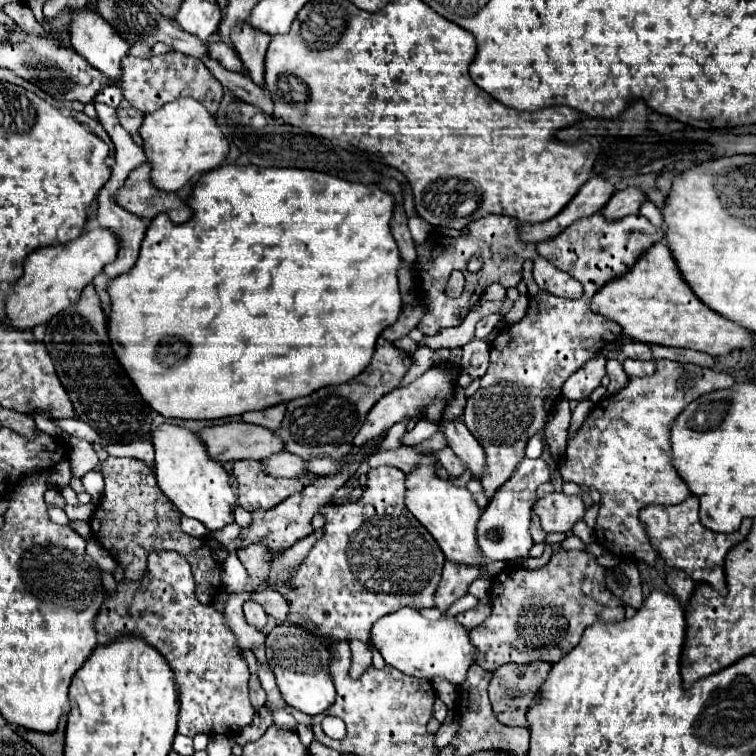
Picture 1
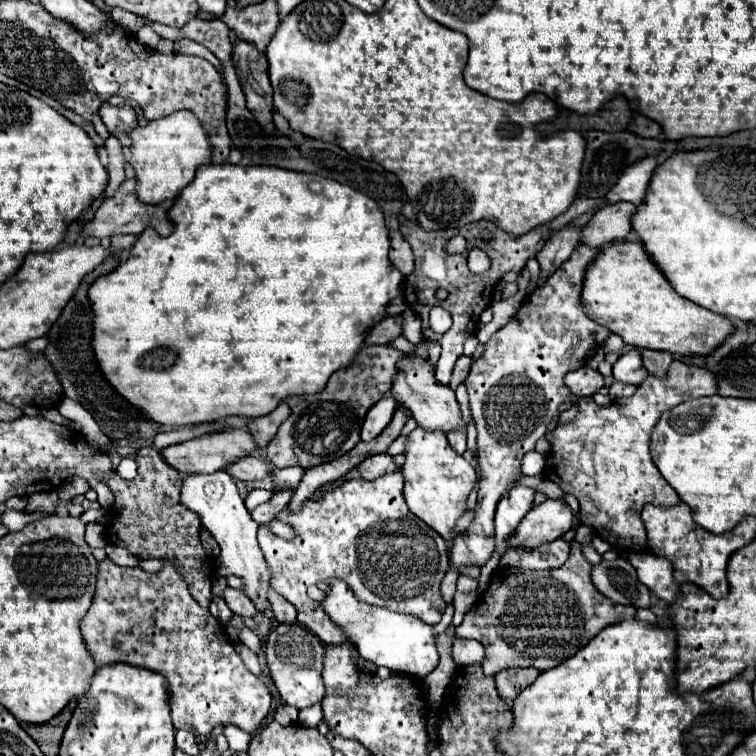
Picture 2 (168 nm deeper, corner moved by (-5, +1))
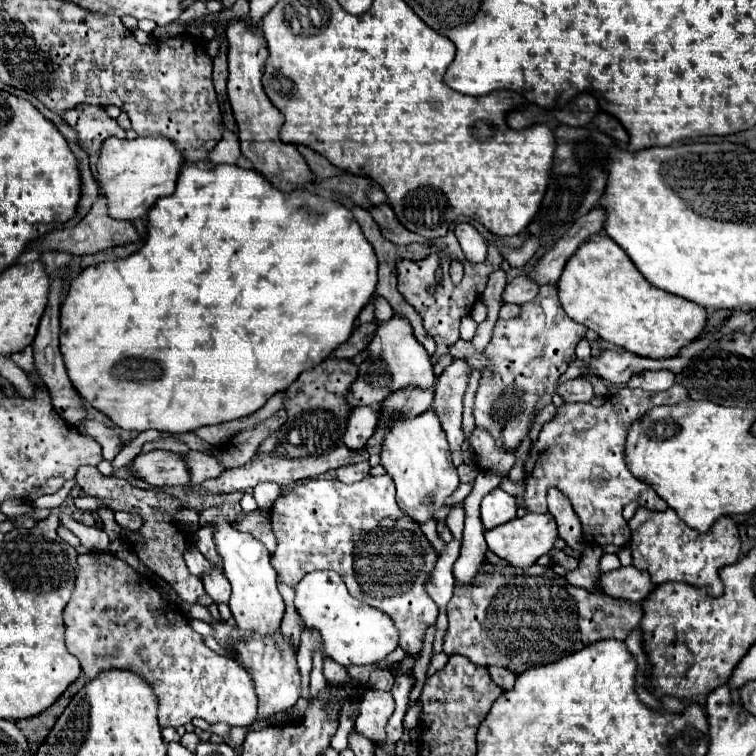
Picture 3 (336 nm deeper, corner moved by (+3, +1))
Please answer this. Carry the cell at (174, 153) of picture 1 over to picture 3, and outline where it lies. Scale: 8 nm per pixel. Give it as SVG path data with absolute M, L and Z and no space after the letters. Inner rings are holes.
M164 136L118 140L106 138L98 154L98 180L100 194L108 200L108 216L114 220L136 220L148 212L158 198L174 194L174 184L184 156Z

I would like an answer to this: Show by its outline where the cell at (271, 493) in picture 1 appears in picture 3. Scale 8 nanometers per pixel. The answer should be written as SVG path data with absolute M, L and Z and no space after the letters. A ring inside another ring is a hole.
M254 510L254 512L242 514L240 522L236 522L236 524L238 524L238 530L240 530L240 532L252 534L252 536L258 538L260 542L264 542L264 546L268 548L270 554L274 552L274 548L276 548L276 538L274 538L272 528L270 528L270 516L268 516L268 512Z

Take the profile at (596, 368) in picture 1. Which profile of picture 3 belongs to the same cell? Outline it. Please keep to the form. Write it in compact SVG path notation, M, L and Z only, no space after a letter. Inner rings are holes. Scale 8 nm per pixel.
M566 380L558 386L558 394L566 404L590 402L594 398L594 388L588 380Z

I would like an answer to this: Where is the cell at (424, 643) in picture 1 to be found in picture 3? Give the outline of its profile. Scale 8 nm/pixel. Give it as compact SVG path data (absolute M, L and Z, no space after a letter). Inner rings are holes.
M332 570L310 572L304 576L304 580L298 582L294 592L296 592L294 606L302 618L302 626L306 630L316 630L322 638L322 646L314 650L314 668L312 668L312 680L310 680L312 696L314 692L324 688L324 674L322 674L324 658L330 658L342 666L374 664L384 660L398 646L398 632L390 616L350 596L346 584L336 572Z

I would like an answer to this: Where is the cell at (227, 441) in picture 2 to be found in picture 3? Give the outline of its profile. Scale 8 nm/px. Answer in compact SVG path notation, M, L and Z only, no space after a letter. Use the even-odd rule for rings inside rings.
M166 450L142 452L140 456L132 460L130 472L134 478L140 478L156 488L180 486L190 482L182 456L174 452L166 452Z

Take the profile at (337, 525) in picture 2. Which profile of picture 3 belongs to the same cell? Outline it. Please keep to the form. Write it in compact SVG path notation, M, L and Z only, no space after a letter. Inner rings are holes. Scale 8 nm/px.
M388 474L368 476L366 480L344 484L340 480L310 480L294 486L288 494L282 494L270 508L272 532L278 540L276 552L272 554L272 566L284 584L296 586L306 574L314 570L334 570L342 576L350 594L372 608L388 614L398 630L398 646L408 654L416 656L422 652L424 634L438 618L438 606L426 596L424 584L430 576L438 554L422 534L420 526L404 514L394 498L394 482Z

